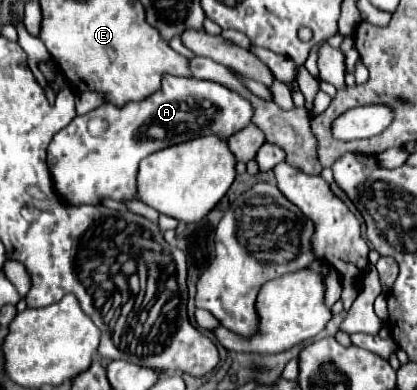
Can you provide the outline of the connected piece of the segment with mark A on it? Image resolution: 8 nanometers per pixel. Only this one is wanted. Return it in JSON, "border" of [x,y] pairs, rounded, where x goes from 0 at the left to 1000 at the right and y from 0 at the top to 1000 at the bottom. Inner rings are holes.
{"border":[[[398,190],[384,231],[341,262],[312,262],[293,277],[245,267],[216,292],[182,297],[125,354],[115,374],[115,431],[129,487],[149,518],[163,518],[168,528],[235,528],[249,508],[288,518],[336,513],[326,487],[326,426],[341,405],[494,344],[547,354],[590,328],[604,292],[609,282],[600,262],[528,215]],[[221,303],[259,313],[259,328],[240,349],[211,338],[211,308]]]}

